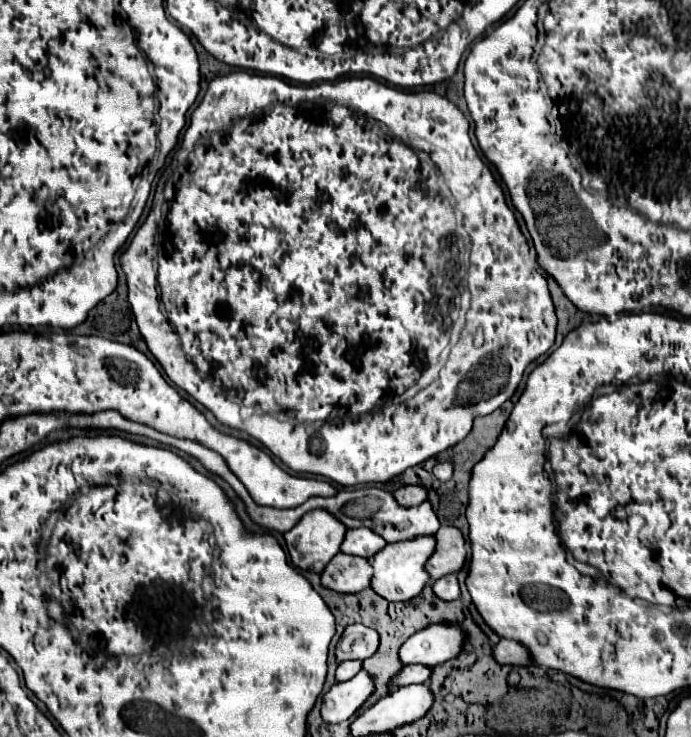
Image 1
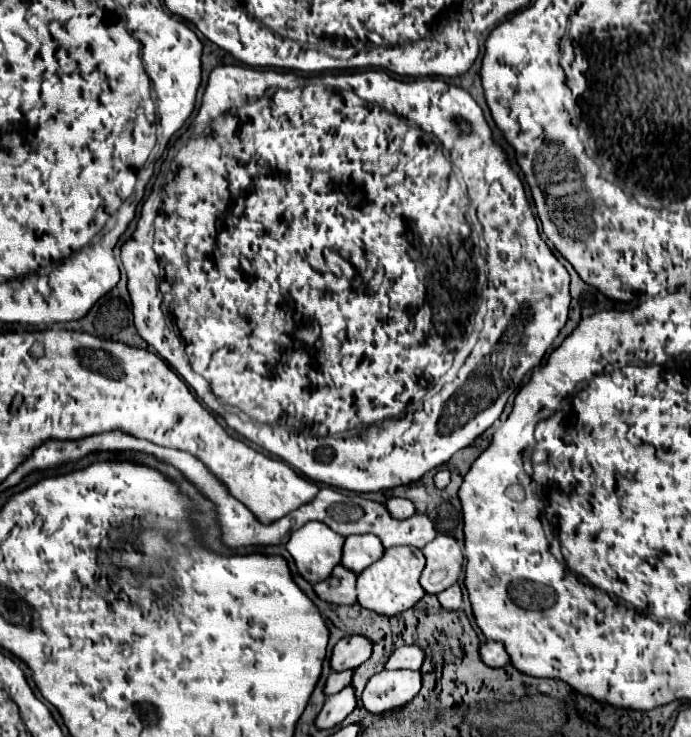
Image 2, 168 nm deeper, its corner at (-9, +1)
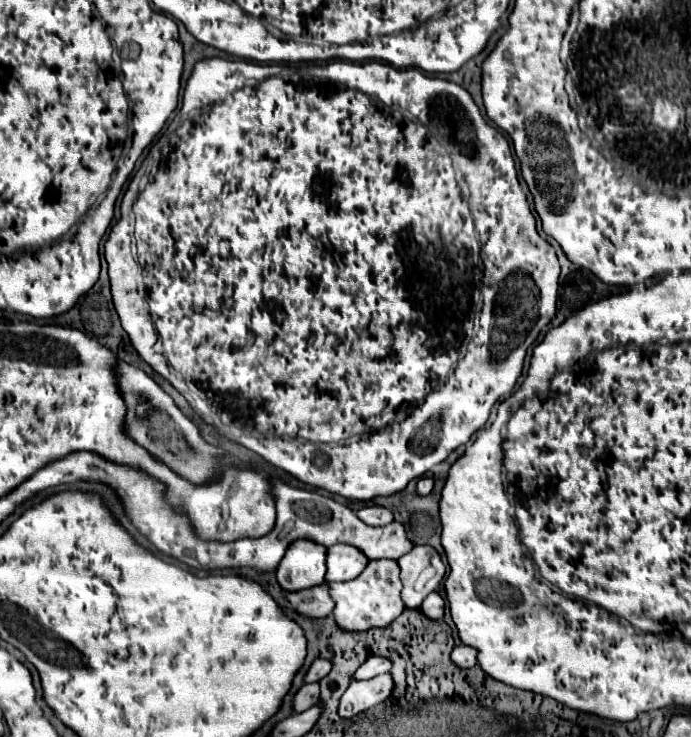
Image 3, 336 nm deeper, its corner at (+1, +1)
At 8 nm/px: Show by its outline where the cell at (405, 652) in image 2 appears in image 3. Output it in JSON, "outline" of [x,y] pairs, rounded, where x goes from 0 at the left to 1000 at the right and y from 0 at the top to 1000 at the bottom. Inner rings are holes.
{"outline":[[[535,891],[535,894],[530,894],[530,897],[512,910],[509,921],[515,921],[515,924],[535,921],[535,919],[544,919],[544,916],[550,916],[550,913],[562,913],[564,905],[567,905],[567,900],[564,900],[562,894],[556,894],[556,891]]]}

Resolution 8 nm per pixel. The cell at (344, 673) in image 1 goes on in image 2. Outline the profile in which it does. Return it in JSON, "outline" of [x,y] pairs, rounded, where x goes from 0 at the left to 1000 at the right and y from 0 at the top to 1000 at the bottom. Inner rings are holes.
{"outline":[[[501,908],[501,910],[483,910],[483,913],[475,919],[475,924],[472,924],[469,940],[472,940],[472,943],[480,943],[480,940],[489,940],[492,935],[504,932],[507,924],[509,924],[509,916],[512,916],[509,908]]]}

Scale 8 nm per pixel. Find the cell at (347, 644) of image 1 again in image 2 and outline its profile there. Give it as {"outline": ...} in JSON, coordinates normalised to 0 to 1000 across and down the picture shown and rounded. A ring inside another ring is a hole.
{"outline":[[[524,862],[498,864],[498,867],[492,867],[492,870],[486,872],[486,878],[480,881],[478,902],[480,902],[483,910],[515,908],[515,905],[521,905],[527,897],[535,894],[538,878],[541,878],[541,872],[538,872],[533,864],[524,864]]]}

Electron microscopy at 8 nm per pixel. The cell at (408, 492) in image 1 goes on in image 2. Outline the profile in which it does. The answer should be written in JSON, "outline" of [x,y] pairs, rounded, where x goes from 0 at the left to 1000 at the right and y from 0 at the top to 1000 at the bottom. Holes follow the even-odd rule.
{"outline":[[[564,674],[559,680],[559,688],[564,688],[567,701],[576,701],[576,704],[588,704],[602,696],[599,682],[593,677],[582,677],[582,674]]]}

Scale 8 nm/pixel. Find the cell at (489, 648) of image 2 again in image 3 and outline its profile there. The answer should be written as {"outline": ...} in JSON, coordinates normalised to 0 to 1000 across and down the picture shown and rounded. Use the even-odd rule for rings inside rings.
{"outline":[[[663,875],[657,878],[654,889],[651,889],[654,900],[666,908],[677,908],[677,905],[686,905],[689,902],[689,883],[677,875]]]}

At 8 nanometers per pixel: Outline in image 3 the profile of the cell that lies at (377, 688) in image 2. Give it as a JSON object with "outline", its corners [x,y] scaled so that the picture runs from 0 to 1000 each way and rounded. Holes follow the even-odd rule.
{"outline":[[[562,913],[530,921],[530,924],[509,924],[501,940],[492,948],[489,970],[495,976],[507,976],[553,951],[562,948],[562,940],[567,940],[567,919]]]}

